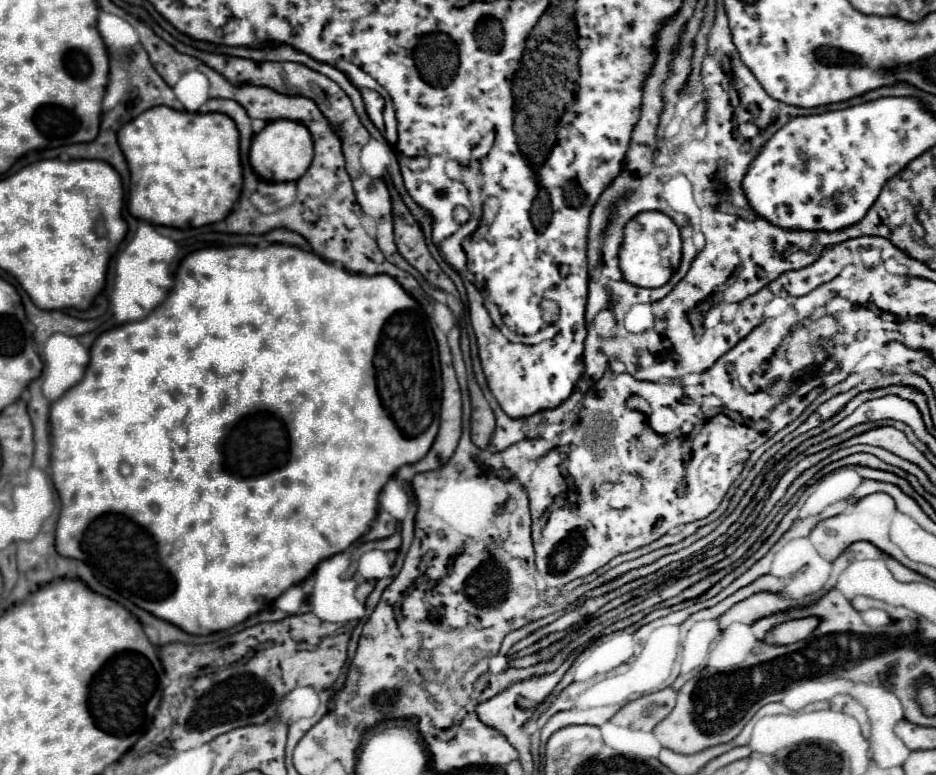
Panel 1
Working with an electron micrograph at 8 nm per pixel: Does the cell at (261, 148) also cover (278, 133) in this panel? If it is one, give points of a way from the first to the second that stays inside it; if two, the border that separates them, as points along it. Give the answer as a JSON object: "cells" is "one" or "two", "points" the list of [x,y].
{"cells":"one","points":[[269,137]]}

